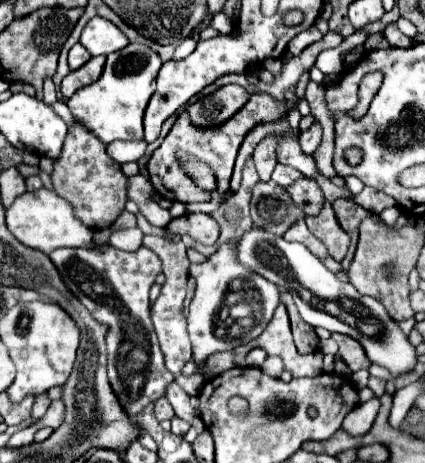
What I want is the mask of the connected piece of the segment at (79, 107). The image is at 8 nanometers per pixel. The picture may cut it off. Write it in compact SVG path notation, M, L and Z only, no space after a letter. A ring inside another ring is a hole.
M128 44L126 48L108 54L102 76L66 100L72 116L90 130L98 140L110 144L114 140L140 140L142 116L156 90L156 76L162 66L160 56L146 44Z

